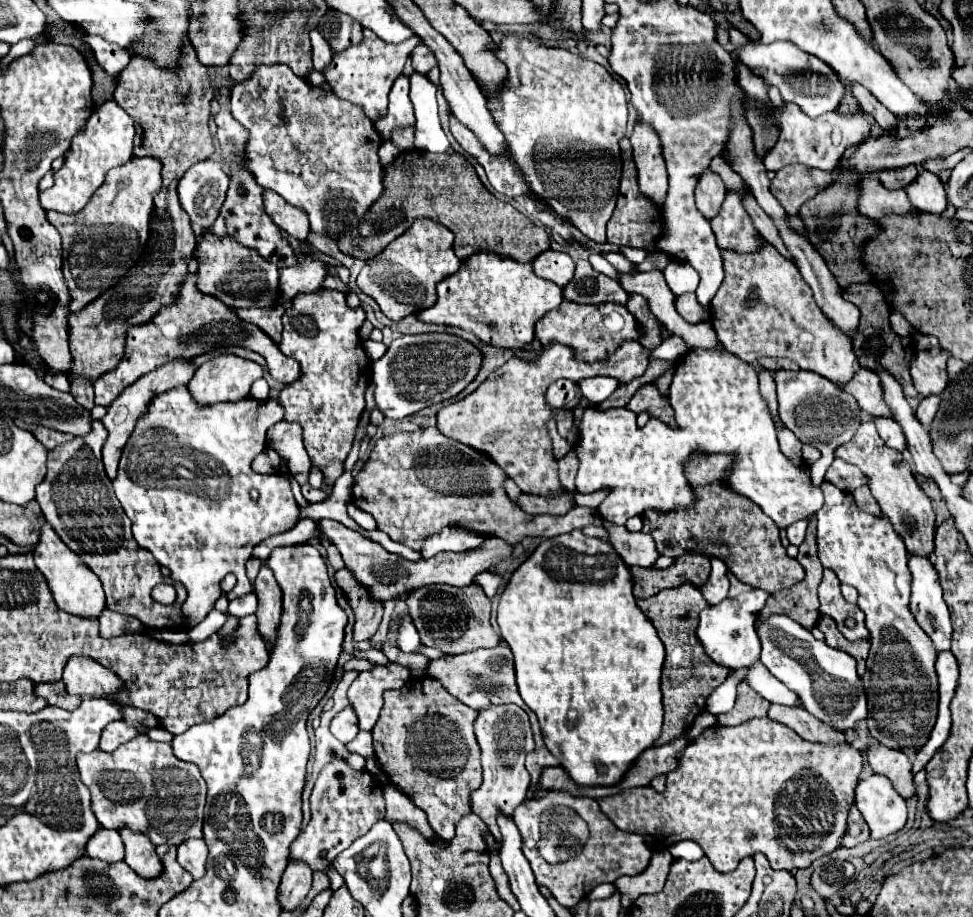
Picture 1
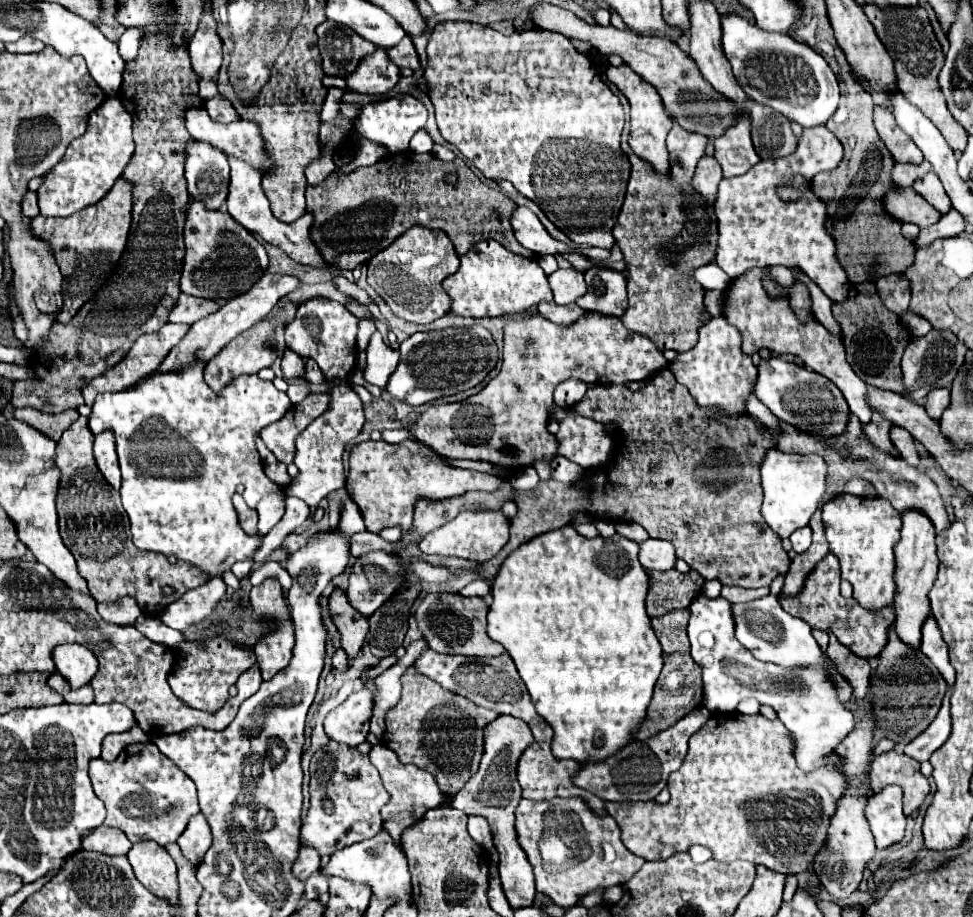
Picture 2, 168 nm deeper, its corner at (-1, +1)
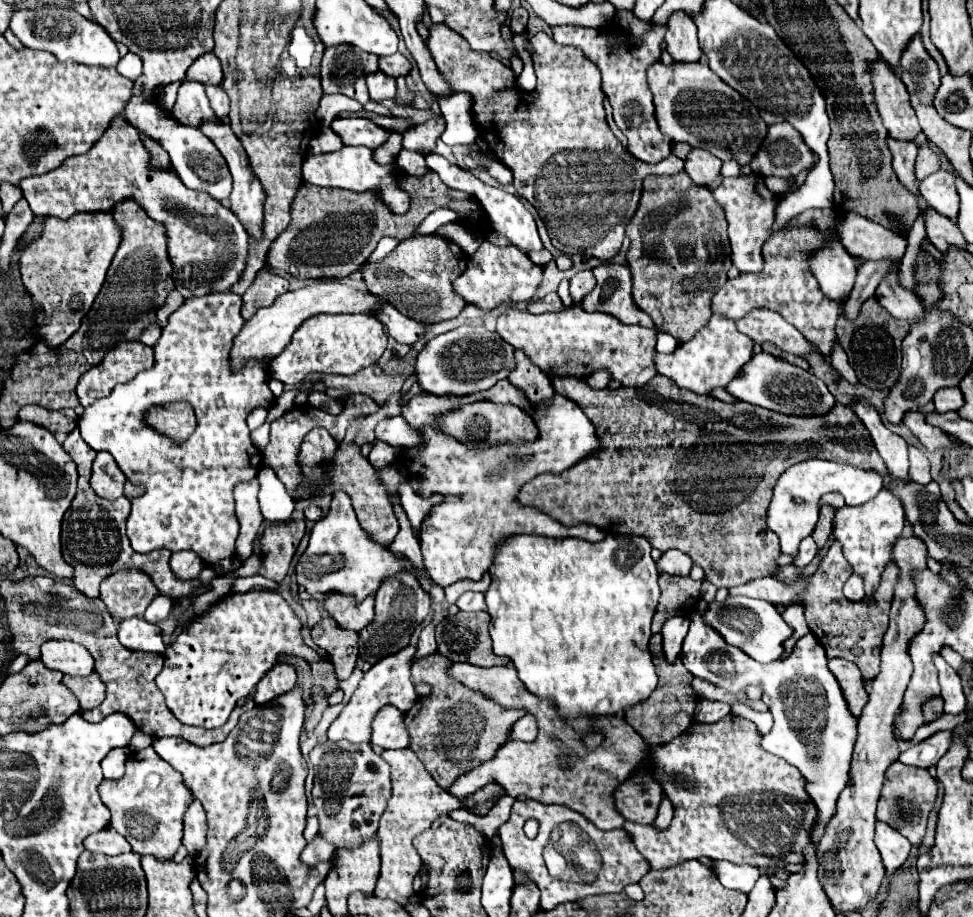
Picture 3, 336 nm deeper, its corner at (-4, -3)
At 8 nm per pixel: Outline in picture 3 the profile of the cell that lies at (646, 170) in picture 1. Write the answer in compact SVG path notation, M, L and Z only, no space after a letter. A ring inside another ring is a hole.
M615 22L607 28L583 28L583 26L551 26L553 40L557 44L573 44L579 46L589 60L593 60L603 76L603 92L613 106L613 120L617 128L627 136L627 150L649 164L657 164L659 160L671 154L671 140L663 132L659 132L653 108L653 94L647 86L647 68L653 60L661 58L661 44L665 38L665 26L651 24L651 28L643 36L633 36L621 30ZM615 38L617 46L611 46L609 40Z

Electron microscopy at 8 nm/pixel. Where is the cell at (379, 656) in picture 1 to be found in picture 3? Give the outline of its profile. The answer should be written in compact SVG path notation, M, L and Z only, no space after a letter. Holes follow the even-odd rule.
M251 590L251 592L235 592L227 594L223 600L219 600L215 606L211 606L205 614L197 616L193 622L189 622L183 632L177 636L177 640L167 646L163 658L163 670L157 674L155 682L159 690L163 692L167 700L167 708L187 726L199 726L199 728L219 728L227 722L231 710L237 706L241 698L247 698L255 692L257 682L269 672L277 662L279 656L299 656L307 662L325 662L327 657L320 656L309 646L305 646L301 636L303 622L299 616L291 610L291 606L283 600L281 594L269 592L269 590Z

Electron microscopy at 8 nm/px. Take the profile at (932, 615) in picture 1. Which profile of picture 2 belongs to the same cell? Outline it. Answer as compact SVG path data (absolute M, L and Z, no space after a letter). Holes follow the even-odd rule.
M930 614L922 626L922 644L920 650L934 662L934 666L940 670L944 680L948 684L954 684L954 668L948 660L948 648L946 642L942 640L942 632L938 628L936 618Z

